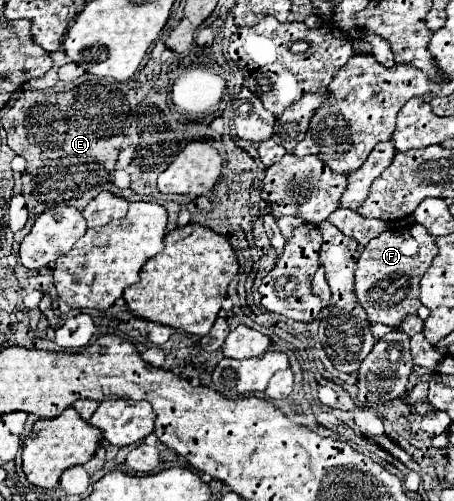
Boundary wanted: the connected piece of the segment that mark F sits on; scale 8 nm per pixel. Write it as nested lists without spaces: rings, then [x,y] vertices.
[[[418,224],[402,230],[386,230],[370,240],[356,266],[356,298],[368,314],[370,322],[380,322],[390,328],[398,326],[406,314],[416,314],[420,302],[420,278],[430,268],[438,254],[436,240]]]

